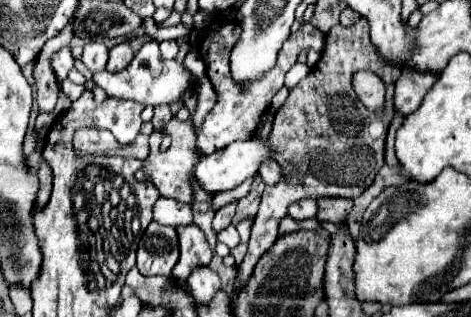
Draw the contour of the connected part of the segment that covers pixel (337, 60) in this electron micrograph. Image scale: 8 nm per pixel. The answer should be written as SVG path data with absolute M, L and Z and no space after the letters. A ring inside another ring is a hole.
M364 17L352 27L334 25L330 29L330 33L326 35L326 47L322 49L320 61L294 89L290 89L288 99L274 115L274 127L268 141L276 145L274 159L280 165L284 165L286 173L284 179L280 179L274 187L264 189L260 209L254 217L248 253L242 265L238 267L232 301L236 301L236 293L248 281L260 257L278 239L278 225L282 217L288 215L286 209L290 203L306 197L356 199L374 181L376 173L384 165L384 139L388 125L394 117L392 93L398 77L400 77L398 67L380 61L370 41L368 21L364 21ZM358 69L374 71L386 85L386 103L380 115L370 113L352 89L352 75Z

